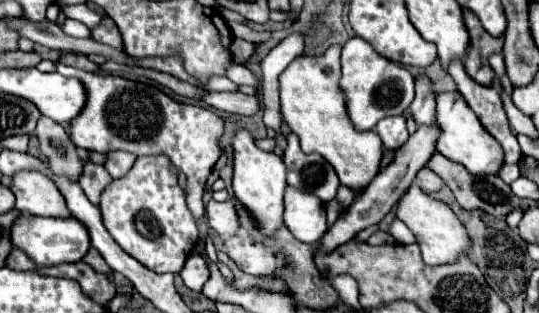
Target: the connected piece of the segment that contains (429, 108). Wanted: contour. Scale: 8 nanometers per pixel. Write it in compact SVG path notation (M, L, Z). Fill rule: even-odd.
M419 73L415 77L415 89L417 89L417 95L415 95L415 99L413 99L411 107L409 107L413 119L419 125L433 123L435 121L437 101L435 101L435 91L431 89L431 79L425 73Z

